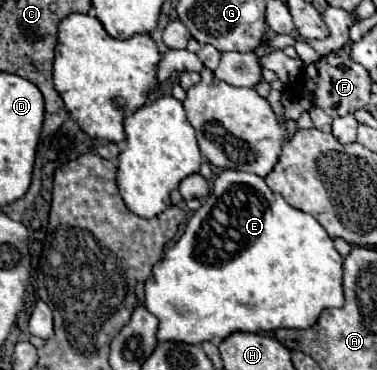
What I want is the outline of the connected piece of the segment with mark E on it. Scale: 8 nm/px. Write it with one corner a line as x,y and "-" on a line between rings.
225,169
223,173
217,175
213,183
213,191
209,197
203,201
203,205
193,213
193,217
187,221
187,227
183,235
175,241
173,247
165,251
165,257
153,267
153,277
145,281
145,307
151,315
159,319
159,329
157,329
157,341
183,341
183,343
213,343
219,345
225,337
229,337
235,331
249,331
249,333
269,333
279,327
291,327
291,329
309,329
317,317
321,315
323,309
327,307
341,307
345,303
343,297
343,257
337,253
333,247
333,239
325,233
325,229
317,223
315,217
309,213
303,213
295,207
291,207
281,195
273,193
265,179
253,173
245,171
235,171
235,169

